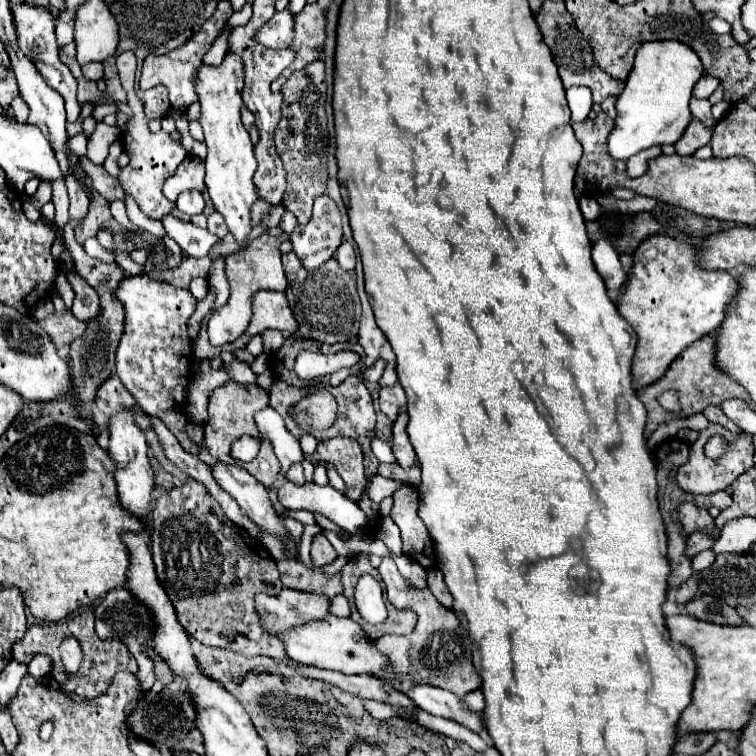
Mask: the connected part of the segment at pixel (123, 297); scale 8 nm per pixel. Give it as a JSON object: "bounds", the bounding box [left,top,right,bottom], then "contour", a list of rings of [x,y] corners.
{"bounds":[114,274,198,454],"contour":[[[146,274],[142,276],[126,276],[120,280],[118,288],[114,290],[114,298],[124,306],[124,332],[116,348],[116,374],[120,382],[126,386],[126,390],[136,398],[138,406],[150,414],[158,416],[166,428],[178,438],[178,442],[186,448],[186,452],[194,454],[198,452],[198,446],[190,442],[184,426],[186,426],[186,386],[188,386],[188,374],[192,370],[192,342],[186,334],[186,322],[192,316],[196,308],[196,298],[190,294],[190,290],[174,288],[168,282],[162,280],[150,280]]]}

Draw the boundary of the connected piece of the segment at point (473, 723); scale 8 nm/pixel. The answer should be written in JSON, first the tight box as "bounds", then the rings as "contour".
{"bounds":[404,684,484,734],"contour":[[[420,684],[404,692],[408,698],[412,698],[422,710],[434,716],[442,716],[448,720],[454,720],[468,730],[482,734],[484,732],[484,716],[482,712],[472,712],[456,694],[442,690],[442,688],[432,688],[428,684]]]}

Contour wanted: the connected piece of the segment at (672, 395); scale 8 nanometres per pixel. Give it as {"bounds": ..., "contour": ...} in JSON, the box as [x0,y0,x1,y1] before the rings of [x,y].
{"bounds":[658,390,681,412],"contour":[[[674,390],[664,392],[658,397],[660,405],[669,412],[680,412],[681,406],[678,402],[678,394]]]}

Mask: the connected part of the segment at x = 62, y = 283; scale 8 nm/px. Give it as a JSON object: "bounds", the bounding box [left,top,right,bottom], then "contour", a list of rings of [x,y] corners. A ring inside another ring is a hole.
{"bounds":[56,270,74,310],"contour":[[[60,270],[58,274],[60,274],[60,276],[56,276],[56,290],[58,290],[58,294],[60,294],[64,306],[70,310],[70,308],[72,308],[72,300],[74,300],[74,290],[72,290],[72,286],[70,286],[70,282],[68,282],[68,278],[66,278],[66,274],[64,274],[62,270]]]}

